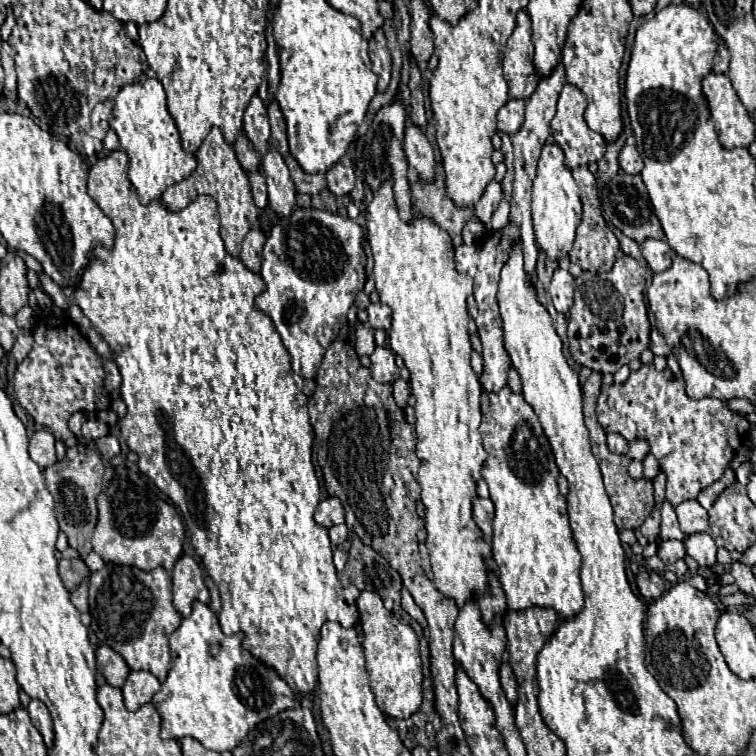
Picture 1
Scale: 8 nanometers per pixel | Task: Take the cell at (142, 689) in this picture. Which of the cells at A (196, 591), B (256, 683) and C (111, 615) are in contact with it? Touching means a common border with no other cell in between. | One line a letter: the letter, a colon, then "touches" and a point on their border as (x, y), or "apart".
A: apart
B: touches (156, 692)
C: touches (149, 672)

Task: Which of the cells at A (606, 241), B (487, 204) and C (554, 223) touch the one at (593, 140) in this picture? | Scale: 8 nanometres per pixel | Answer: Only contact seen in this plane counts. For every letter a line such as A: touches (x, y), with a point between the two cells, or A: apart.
A: touches (579, 166)
B: apart
C: touches (563, 153)

